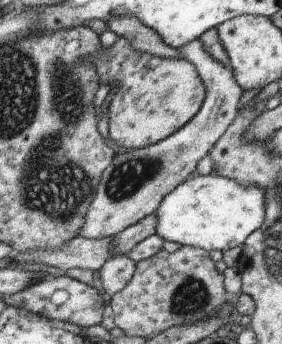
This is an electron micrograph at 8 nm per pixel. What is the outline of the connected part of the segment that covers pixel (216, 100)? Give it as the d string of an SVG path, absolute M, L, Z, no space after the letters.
M200 38L179 48L185 60L195 65L206 86L206 97L193 118L162 141L151 146L117 154L105 168L97 185L96 196L87 211L86 223L78 236L88 239L113 237L159 208L161 201L191 175L196 166L231 126L242 95L230 67L218 63L202 49Z

